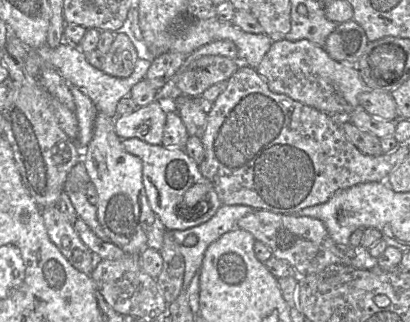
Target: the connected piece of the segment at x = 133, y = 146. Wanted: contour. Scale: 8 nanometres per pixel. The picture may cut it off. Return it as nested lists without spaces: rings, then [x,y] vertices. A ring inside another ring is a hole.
[[[138,138],[122,139],[121,145],[126,152],[141,159],[142,181],[148,203],[166,230],[183,231],[205,223],[205,214],[210,209],[209,202],[201,200],[196,205],[188,207],[184,203],[184,194],[195,184],[205,185],[209,193],[213,193],[215,189],[212,183],[202,175],[197,163],[186,154],[184,149],[151,145]]]

